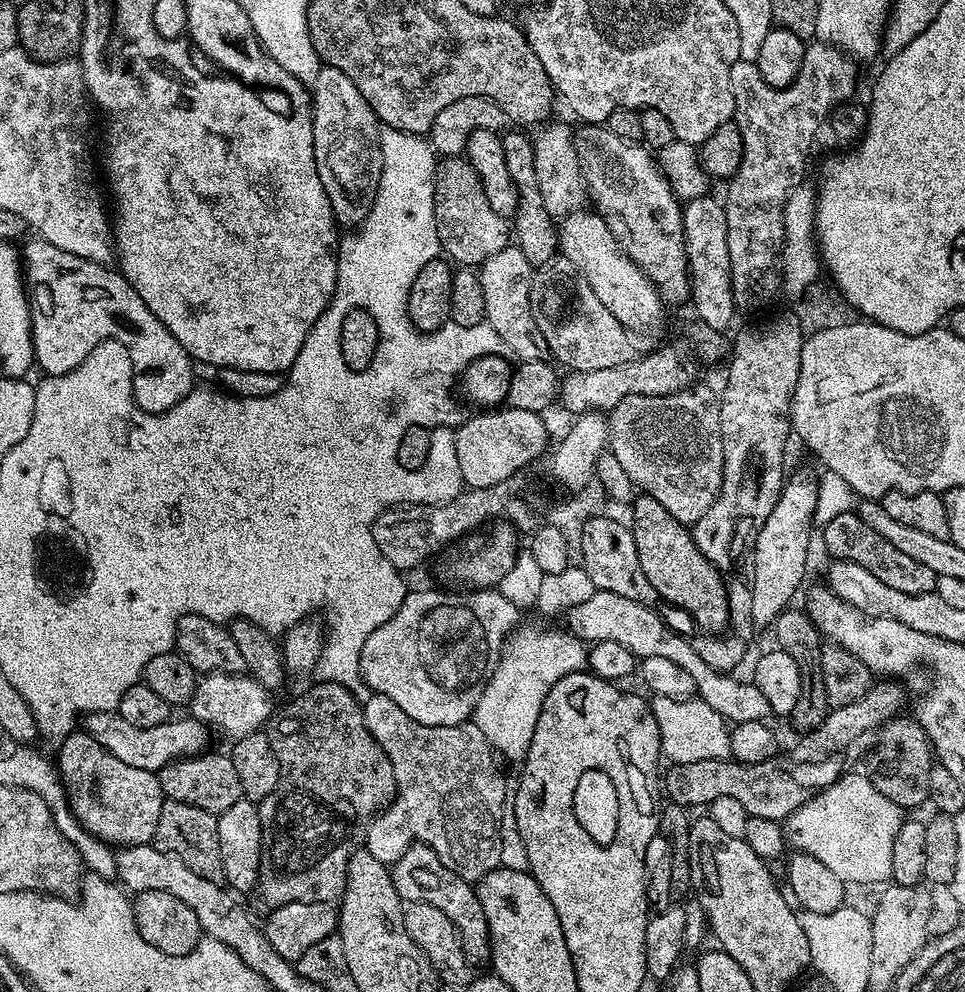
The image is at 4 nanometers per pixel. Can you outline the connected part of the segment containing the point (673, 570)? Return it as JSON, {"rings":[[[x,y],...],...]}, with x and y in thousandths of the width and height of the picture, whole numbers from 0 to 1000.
{"rings":[[[663,498],[654,505],[654,512],[653,531],[657,550],[661,554],[661,567],[665,567],[665,579],[669,579],[677,598],[683,604],[685,601],[686,604],[693,605],[698,612],[706,613],[726,633],[724,635],[726,638],[749,638],[753,634],[750,632],[754,629],[754,593],[750,590],[749,583],[751,582],[748,577],[728,560],[727,554],[720,549],[717,543],[716,535],[702,526],[694,518],[694,514],[686,510],[686,506],[682,506],[677,500]]]}

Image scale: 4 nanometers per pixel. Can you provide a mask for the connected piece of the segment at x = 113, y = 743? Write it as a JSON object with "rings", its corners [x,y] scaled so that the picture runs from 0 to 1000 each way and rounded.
{"rings":[[[123,717],[93,718],[86,723],[85,734],[97,744],[97,748],[102,748],[102,752],[114,756],[114,760],[118,760],[118,764],[125,768],[131,768],[131,772],[165,779],[177,766],[183,766],[185,762],[206,762],[217,753],[217,735],[209,727],[198,724],[182,725],[175,725],[174,729],[168,732],[144,734],[131,728],[131,724],[126,724]]]}

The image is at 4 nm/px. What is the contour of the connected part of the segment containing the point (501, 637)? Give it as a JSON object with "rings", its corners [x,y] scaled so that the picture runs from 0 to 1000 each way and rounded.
{"rings":[[[439,593],[436,597],[424,596],[420,600],[417,611],[408,619],[408,623],[404,623],[404,627],[396,627],[396,631],[392,631],[392,635],[388,635],[388,639],[383,639],[383,643],[379,643],[379,651],[375,651],[373,678],[378,691],[382,695],[385,694],[384,697],[389,701],[404,704],[404,708],[412,708],[412,712],[417,712],[417,716],[421,716],[421,720],[425,724],[429,724],[429,728],[437,728],[437,732],[475,732],[488,723],[495,704],[499,704],[499,696],[504,696],[504,688],[508,688],[508,683],[516,671],[518,656],[522,653],[523,645],[535,636],[540,628],[540,614],[535,613],[533,607],[522,603],[514,593],[490,593],[473,596],[477,597],[455,597],[452,593]]]}

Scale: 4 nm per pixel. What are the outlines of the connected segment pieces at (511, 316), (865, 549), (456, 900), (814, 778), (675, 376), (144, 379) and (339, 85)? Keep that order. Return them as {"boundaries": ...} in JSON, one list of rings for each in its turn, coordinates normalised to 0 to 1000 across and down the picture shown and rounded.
{"boundaries":[[[[534,248],[516,252],[508,260],[504,260],[496,267],[495,277],[503,300],[502,322],[512,333],[516,333],[516,341],[524,345],[527,356],[536,364],[541,363],[568,363],[570,356],[566,349],[566,341],[562,341],[562,333],[558,333],[558,325],[553,325],[547,293],[551,287],[553,268],[545,264],[545,256]]],[[[886,515],[868,518],[868,522],[860,522],[858,528],[853,529],[854,552],[862,559],[863,566],[876,565],[893,571],[893,575],[902,575],[910,587],[918,587],[926,595],[935,599],[960,599],[970,596],[970,580],[968,575],[963,575],[956,567],[943,563],[935,554],[931,554],[910,538],[910,534],[902,534],[897,526]]],[[[434,849],[427,851],[417,861],[417,865],[405,872],[404,878],[408,897],[415,902],[416,908],[424,911],[441,909],[446,913],[454,913],[454,917],[458,917],[458,921],[470,929],[479,946],[479,958],[483,958],[483,970],[490,977],[501,977],[497,975],[501,972],[503,975],[509,969],[508,933],[504,929],[504,920],[499,918],[499,909],[495,909],[492,894],[462,874],[450,856]]],[[[912,683],[905,689],[902,697],[889,708],[881,708],[881,712],[863,714],[858,723],[841,738],[832,739],[829,747],[818,758],[809,757],[789,770],[768,770],[760,764],[752,766],[733,766],[732,768],[715,768],[714,770],[696,770],[693,778],[686,782],[686,794],[697,810],[708,810],[710,815],[720,816],[720,810],[733,813],[744,804],[765,804],[774,817],[776,824],[784,827],[816,828],[823,817],[827,817],[836,806],[844,804],[854,794],[868,788],[872,782],[880,781],[883,774],[895,761],[903,759],[910,749],[910,743],[921,726],[934,721],[937,715],[936,689],[924,683]]],[[[688,351],[673,359],[660,358],[653,365],[645,365],[645,369],[631,369],[629,373],[590,374],[589,380],[583,380],[578,396],[579,410],[584,410],[592,417],[620,415],[633,413],[640,409],[640,405],[654,399],[695,399],[707,395],[720,384],[717,382],[721,379],[722,367],[714,352],[710,351]]],[[[37,240],[23,250],[23,262],[29,309],[33,313],[36,366],[42,371],[42,376],[51,379],[68,377],[81,370],[91,360],[93,353],[97,353],[97,349],[108,343],[121,343],[133,351],[133,360],[137,363],[137,399],[149,415],[175,415],[199,394],[199,360],[189,345],[184,345],[184,341],[180,341],[180,337],[176,337],[176,333],[172,333],[172,329],[168,329],[168,325],[149,307],[147,300],[143,300],[135,284],[123,273],[83,260],[81,256],[60,252],[60,248]]],[[[333,67],[321,87],[321,96],[330,179],[334,179],[334,192],[338,192],[338,200],[342,200],[349,227],[356,229],[358,226],[358,231],[365,232],[379,220],[396,179],[396,125],[354,71]]]]}

